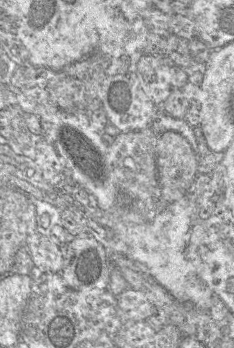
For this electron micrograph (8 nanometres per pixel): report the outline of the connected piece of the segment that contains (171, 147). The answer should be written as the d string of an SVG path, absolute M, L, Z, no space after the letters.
M165 131L157 142L157 174L167 203L180 200L194 182L197 156L188 141L175 131Z

